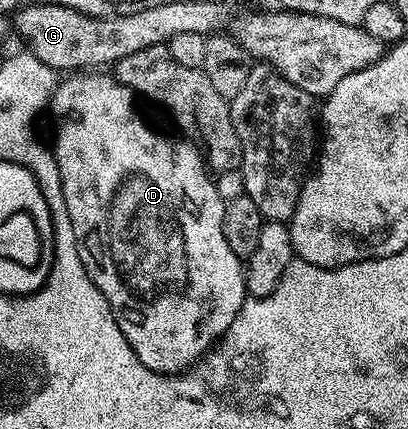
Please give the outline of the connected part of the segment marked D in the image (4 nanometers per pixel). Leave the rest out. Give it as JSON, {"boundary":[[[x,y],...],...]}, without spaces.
{"boundary":[[[68,74],[57,83],[52,93],[50,108],[52,120],[56,123],[56,141],[50,148],[56,155],[58,174],[62,174],[62,194],[66,198],[66,210],[70,210],[70,222],[74,226],[74,238],[78,246],[78,254],[82,258],[82,266],[86,266],[86,274],[102,290],[106,302],[110,302],[110,310],[122,330],[122,334],[130,342],[134,354],[150,370],[165,374],[179,374],[188,371],[204,353],[223,336],[224,331],[234,322],[238,310],[246,299],[245,265],[241,257],[226,246],[226,234],[222,234],[225,201],[219,196],[216,181],[206,167],[204,157],[199,148],[187,139],[175,140],[172,136],[163,136],[155,132],[142,117],[136,113],[132,105],[134,93],[127,84],[121,84],[115,75],[104,74]]]}

